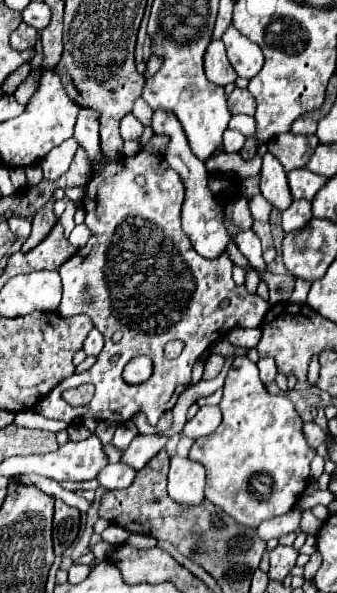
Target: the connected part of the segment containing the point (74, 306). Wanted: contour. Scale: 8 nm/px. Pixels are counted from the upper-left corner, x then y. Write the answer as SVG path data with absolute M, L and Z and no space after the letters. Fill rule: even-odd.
M80 109L76 125L74 125L74 139L78 145L86 151L90 171L92 171L92 181L90 185L94 187L96 195L94 199L84 199L84 213L86 213L86 227L92 231L90 241L86 247L78 251L80 259L70 259L60 267L60 277L64 285L64 295L62 303L58 307L58 313L64 317L72 317L78 313L86 313L94 327L104 335L104 349L98 355L98 361L84 373L72 375L64 379L44 401L40 401L40 413L48 419L58 419L66 421L68 425L82 425L86 419L96 419L96 421L108 421L108 423L128 423L134 415L144 413L148 417L150 425L156 425L160 415L164 411L170 411L180 393L192 385L192 365L194 361L220 337L224 337L228 331L242 327L242 329L252 329L262 323L262 317L270 309L270 303L264 301L262 297L250 295L246 287L238 287L232 281L232 267L234 263L230 261L228 253L224 251L216 259L206 259L198 255L186 233L180 227L180 207L184 201L186 187L180 179L180 175L174 169L168 169L164 165L162 155L154 155L148 151L140 151L132 157L118 157L118 159L106 159L106 155L100 149L100 113L96 109ZM136 175L144 175L146 183L138 185L134 181ZM230 299L230 305L226 309L220 309L220 301ZM116 331L122 331L122 339L118 343L112 341L112 335ZM168 341L184 341L184 351L178 359L166 359L162 355L162 349ZM136 355L148 355L154 361L154 373L152 379L148 379L142 385L128 385L122 379L122 369L124 365L136 357ZM84 383L92 383L96 387L94 399L84 405L84 407L72 407L64 401L62 391L70 387L78 387Z

